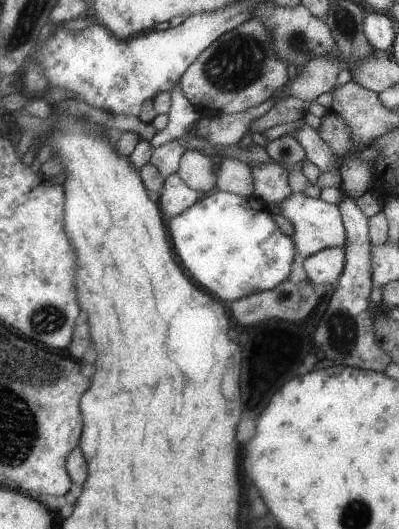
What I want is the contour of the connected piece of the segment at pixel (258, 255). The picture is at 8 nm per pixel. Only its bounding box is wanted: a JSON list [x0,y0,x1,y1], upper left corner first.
[168,191,295,303]

